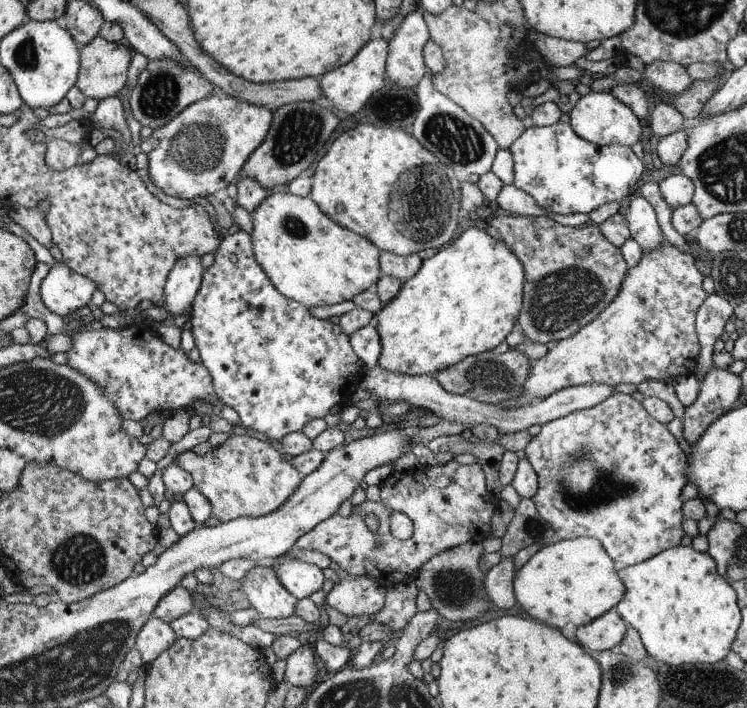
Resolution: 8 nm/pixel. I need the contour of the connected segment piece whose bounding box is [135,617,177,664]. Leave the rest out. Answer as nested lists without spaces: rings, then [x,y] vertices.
[[[154,617],[138,633],[138,644],[135,647],[142,654],[143,662],[148,664],[168,650],[176,638],[177,635],[168,623]]]

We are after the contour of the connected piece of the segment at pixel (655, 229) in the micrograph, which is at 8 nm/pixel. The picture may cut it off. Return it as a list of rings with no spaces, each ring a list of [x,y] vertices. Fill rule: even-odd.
[[[635,193],[624,203],[623,214],[631,232],[631,237],[643,248],[653,249],[666,243],[658,224],[658,214],[642,194]]]

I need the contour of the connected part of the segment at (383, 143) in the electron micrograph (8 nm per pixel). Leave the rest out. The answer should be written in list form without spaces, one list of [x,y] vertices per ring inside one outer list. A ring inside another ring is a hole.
[[[375,125],[358,126],[358,128],[349,130],[338,137],[331,146],[330,152],[325,154],[318,163],[315,175],[312,177],[312,186],[310,197],[314,199],[321,210],[329,215],[335,223],[342,227],[367,238],[376,245],[380,251],[388,251],[400,256],[406,256],[412,253],[426,250],[426,248],[440,248],[448,244],[454,238],[454,232],[458,228],[458,211],[461,208],[461,183],[456,178],[453,168],[442,164],[417,138],[414,138],[409,131],[390,128],[376,127]]]

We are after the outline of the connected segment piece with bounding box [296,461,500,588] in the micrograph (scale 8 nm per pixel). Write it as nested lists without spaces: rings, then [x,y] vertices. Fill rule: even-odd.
[[[449,461],[444,466],[438,466],[434,467],[431,470],[427,466],[418,466],[417,468],[414,468],[414,470],[410,470],[408,472],[397,472],[394,471],[393,474],[391,474],[385,482],[380,486],[380,498],[376,501],[372,500],[366,500],[365,502],[362,502],[362,504],[358,504],[358,506],[354,506],[351,509],[352,514],[347,517],[342,517],[340,514],[334,514],[333,516],[330,516],[327,520],[324,520],[323,522],[320,522],[317,526],[314,526],[313,530],[310,530],[310,532],[306,532],[297,542],[296,542],[296,548],[297,549],[303,549],[308,551],[317,551],[322,552],[322,554],[326,554],[328,558],[330,558],[331,562],[336,562],[338,566],[341,566],[346,570],[349,576],[368,576],[371,580],[376,580],[379,582],[381,586],[384,586],[386,588],[395,586],[397,583],[402,583],[407,580],[417,579],[421,574],[421,569],[423,565],[432,558],[432,556],[436,556],[436,554],[440,554],[440,552],[443,552],[445,550],[450,550],[450,548],[456,548],[456,546],[460,546],[462,544],[465,544],[468,541],[483,541],[484,539],[491,536],[492,530],[490,529],[491,525],[491,518],[495,512],[495,510],[499,506],[499,498],[496,497],[486,485],[485,475],[480,467],[480,464],[474,463],[474,464],[459,464],[456,461]],[[400,512],[402,514],[405,514],[408,516],[408,518],[414,523],[414,534],[412,534],[412,537],[410,537],[408,540],[398,540],[398,538],[394,538],[394,536],[391,534],[390,531],[390,518],[393,518],[396,516],[396,514]],[[368,514],[374,514],[379,521],[379,528],[377,532],[370,532],[368,528],[366,527],[366,524],[364,522],[365,516]]]

